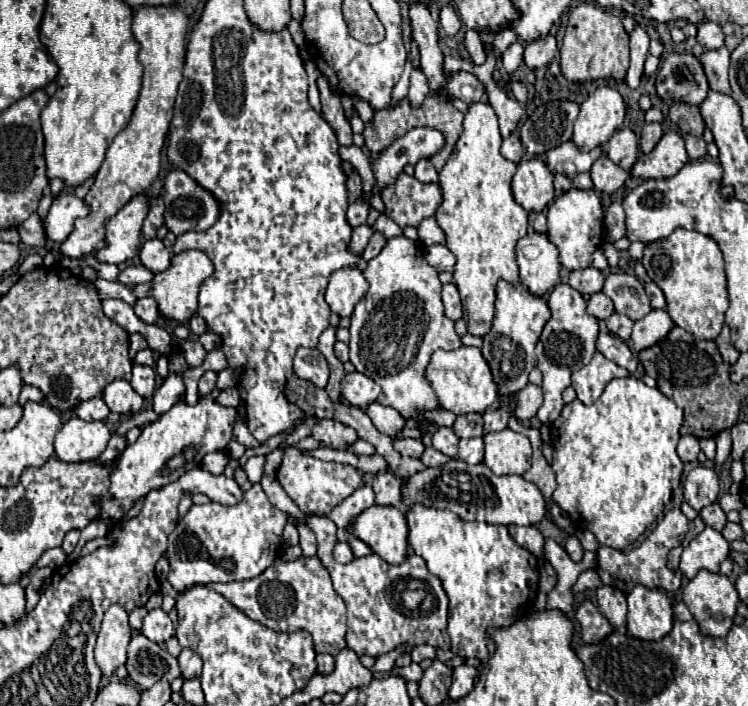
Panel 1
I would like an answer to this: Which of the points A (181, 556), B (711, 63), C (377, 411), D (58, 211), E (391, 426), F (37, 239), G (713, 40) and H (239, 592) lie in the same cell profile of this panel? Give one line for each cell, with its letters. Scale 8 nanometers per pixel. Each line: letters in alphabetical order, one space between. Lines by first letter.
A
B
C E
D
F
G
H

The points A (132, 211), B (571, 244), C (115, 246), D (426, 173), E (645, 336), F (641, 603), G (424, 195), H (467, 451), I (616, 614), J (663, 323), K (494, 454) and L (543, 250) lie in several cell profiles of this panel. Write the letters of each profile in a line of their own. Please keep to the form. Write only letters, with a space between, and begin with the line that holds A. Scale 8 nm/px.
A C
B
D
E J
F
G
H
I
K
L

